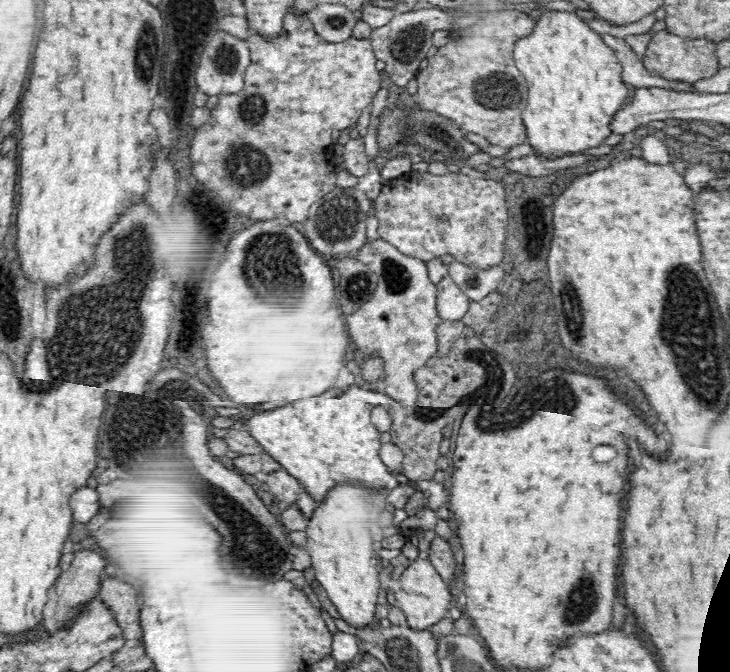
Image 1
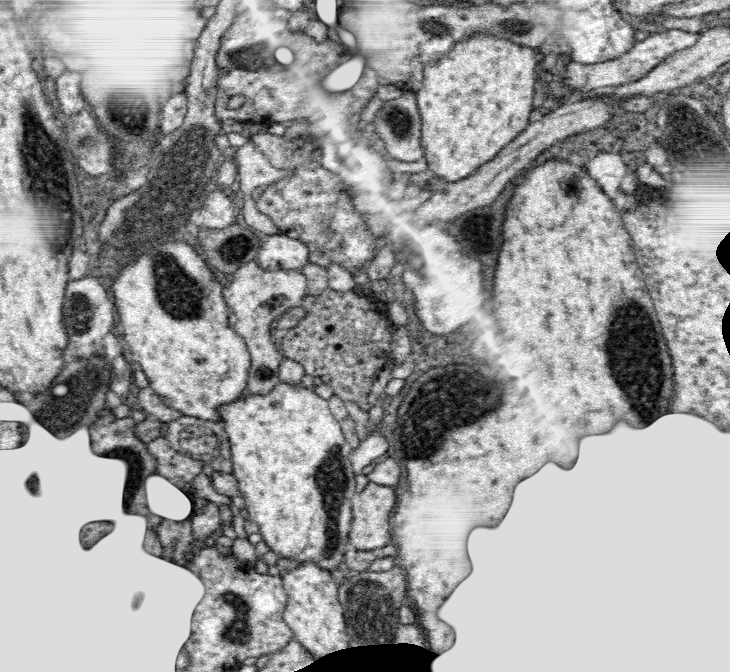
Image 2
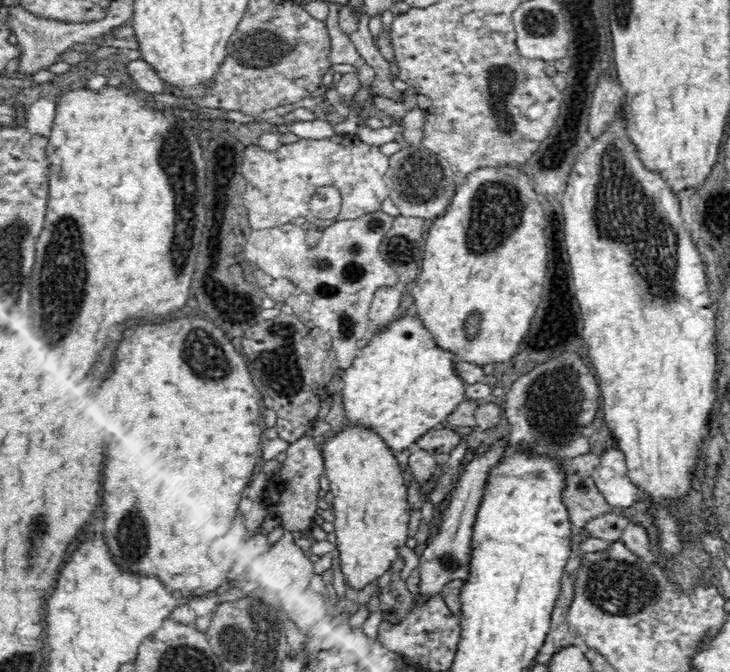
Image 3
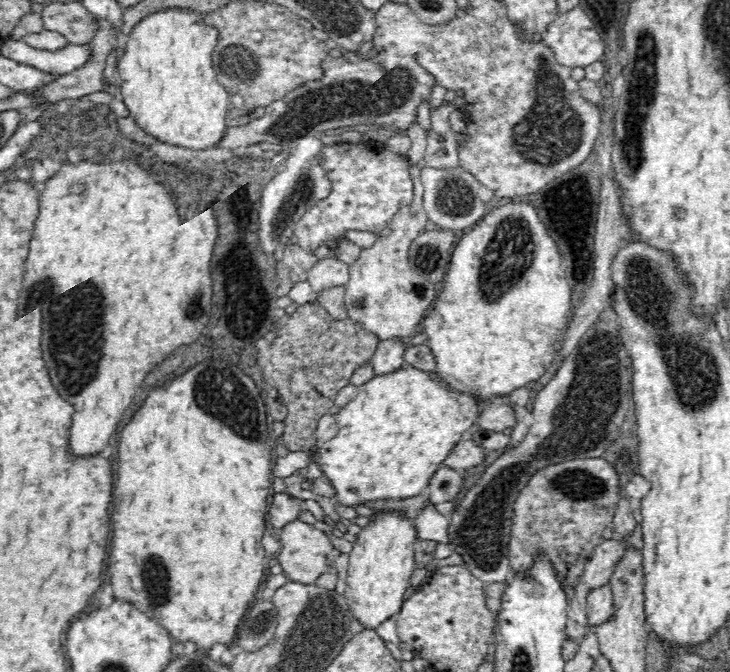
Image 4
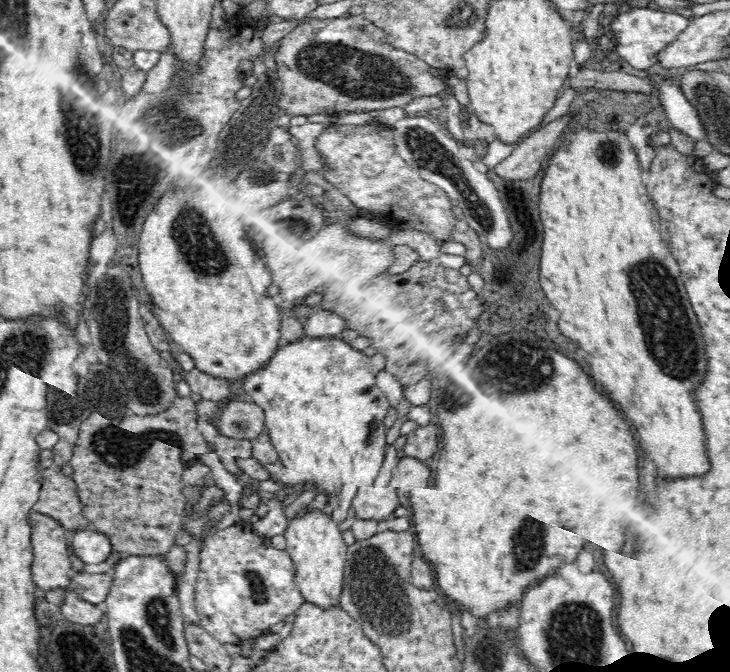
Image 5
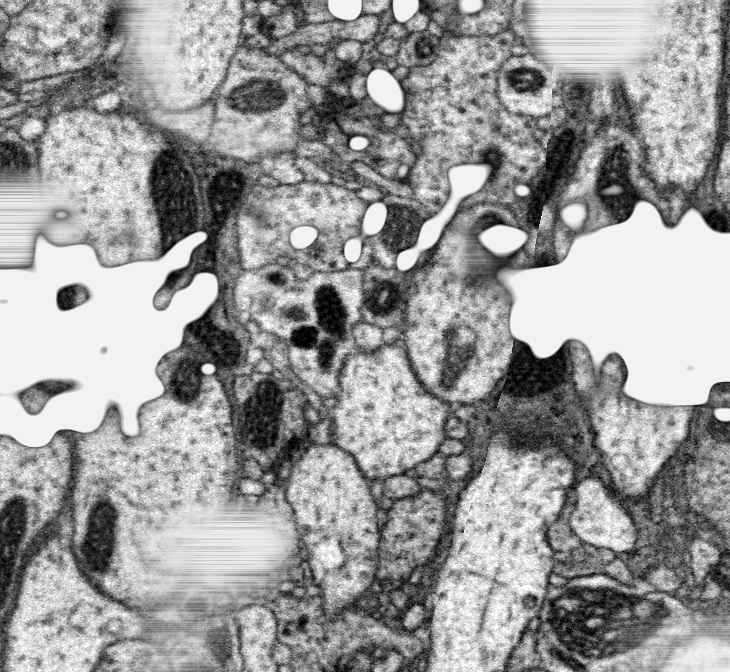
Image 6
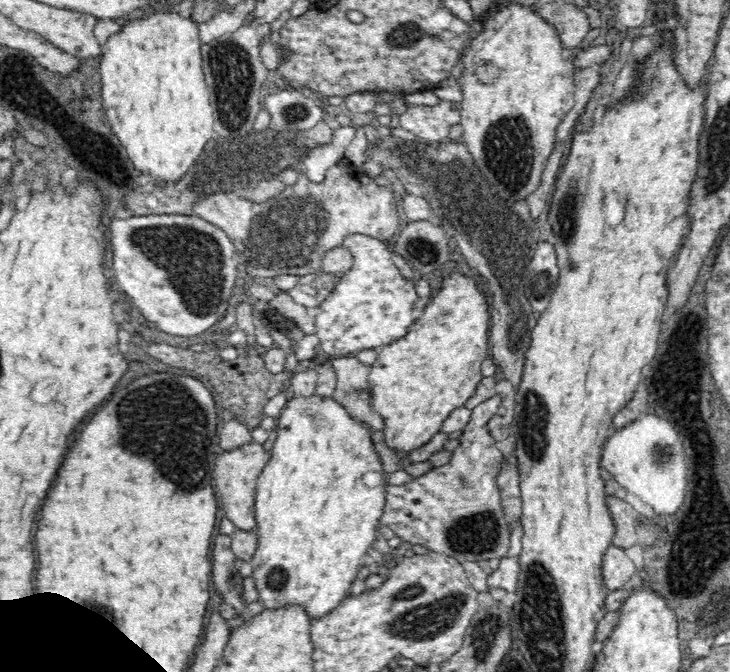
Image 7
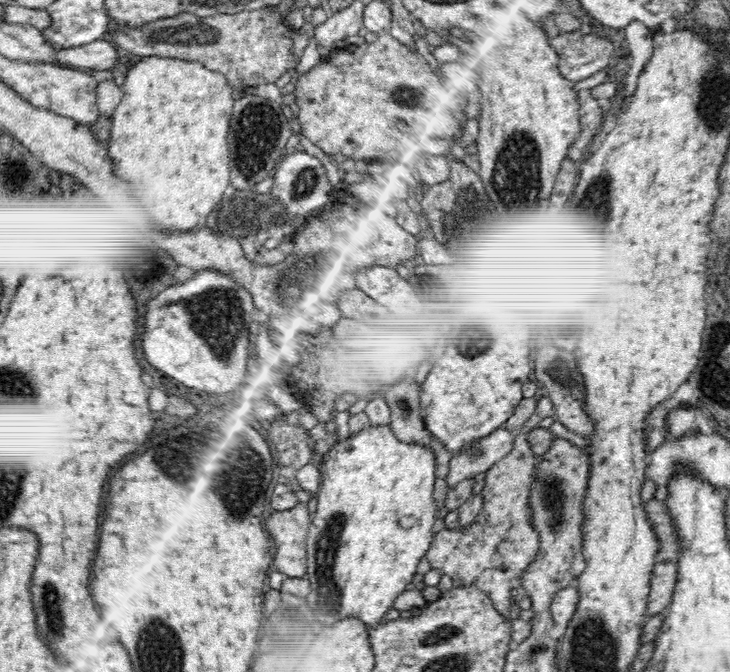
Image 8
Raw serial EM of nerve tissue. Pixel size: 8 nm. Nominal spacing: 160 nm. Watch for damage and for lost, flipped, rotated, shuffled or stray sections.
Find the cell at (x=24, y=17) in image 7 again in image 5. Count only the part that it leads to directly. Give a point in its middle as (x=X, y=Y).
(x=708, y=37)

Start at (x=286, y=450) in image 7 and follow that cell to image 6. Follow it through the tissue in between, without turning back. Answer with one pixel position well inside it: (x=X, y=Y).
(x=383, y=416)

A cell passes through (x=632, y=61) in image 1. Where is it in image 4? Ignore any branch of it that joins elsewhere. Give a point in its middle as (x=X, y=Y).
(x=333, y=8)

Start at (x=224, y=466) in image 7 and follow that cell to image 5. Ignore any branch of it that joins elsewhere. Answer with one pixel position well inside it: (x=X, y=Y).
(x=376, y=497)

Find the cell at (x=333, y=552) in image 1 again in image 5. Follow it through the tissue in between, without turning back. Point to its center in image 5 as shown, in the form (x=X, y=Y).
(x=315, y=545)

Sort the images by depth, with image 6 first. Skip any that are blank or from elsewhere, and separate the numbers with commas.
6, 3, 1, 4, 5, 2, 8, 7

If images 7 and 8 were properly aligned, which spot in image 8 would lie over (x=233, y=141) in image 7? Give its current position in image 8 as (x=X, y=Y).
(x=251, y=201)

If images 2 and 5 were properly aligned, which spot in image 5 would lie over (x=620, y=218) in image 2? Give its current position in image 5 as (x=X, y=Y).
(x=650, y=205)

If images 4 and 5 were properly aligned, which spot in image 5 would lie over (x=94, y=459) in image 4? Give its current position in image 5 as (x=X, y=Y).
(x=660, y=434)

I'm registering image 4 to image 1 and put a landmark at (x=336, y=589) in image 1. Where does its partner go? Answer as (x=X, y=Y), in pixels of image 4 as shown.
(x=395, y=572)

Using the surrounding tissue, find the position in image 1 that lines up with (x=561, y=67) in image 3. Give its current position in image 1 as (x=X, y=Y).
(x=206, y=98)

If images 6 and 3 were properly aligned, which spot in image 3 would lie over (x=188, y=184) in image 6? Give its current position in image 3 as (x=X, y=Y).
(x=198, y=139)

